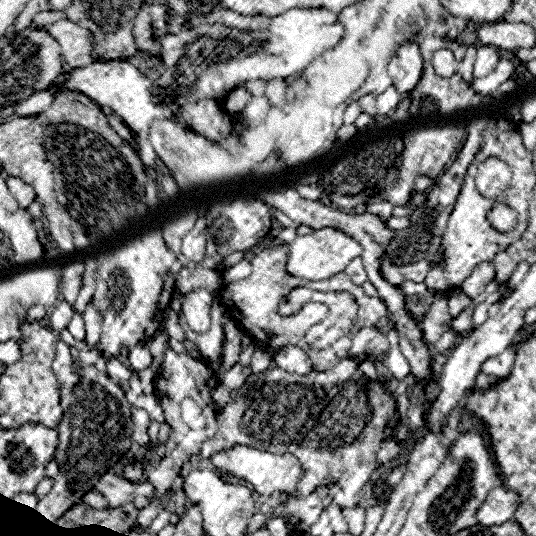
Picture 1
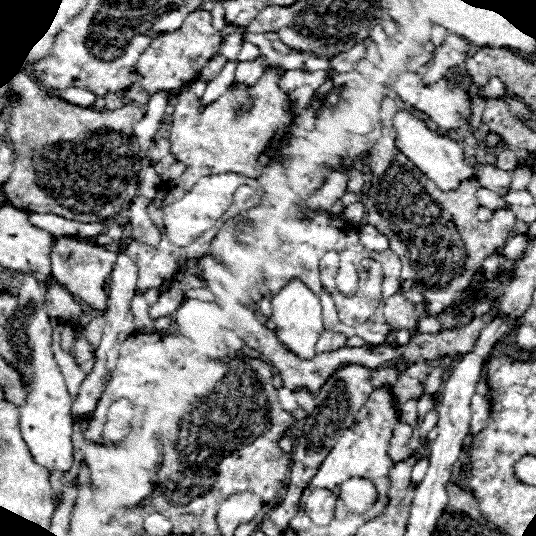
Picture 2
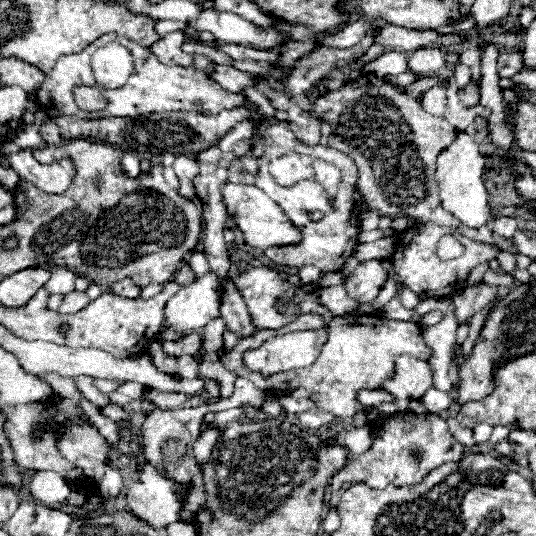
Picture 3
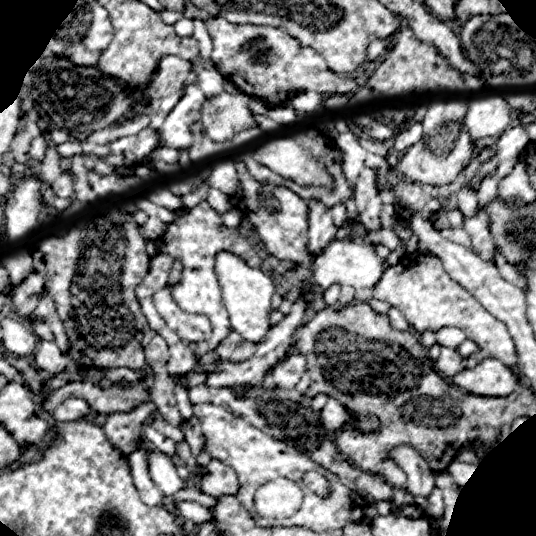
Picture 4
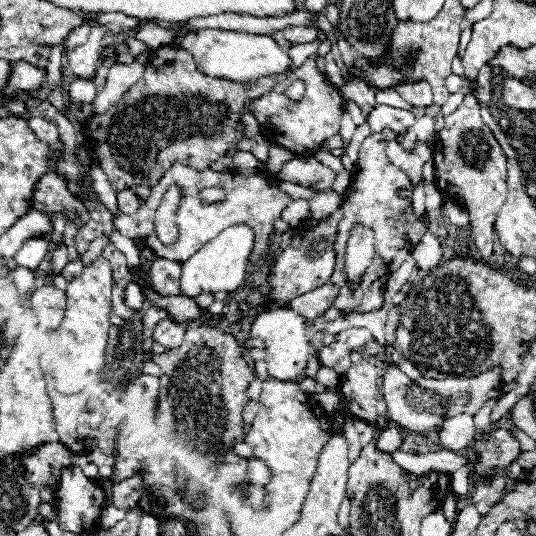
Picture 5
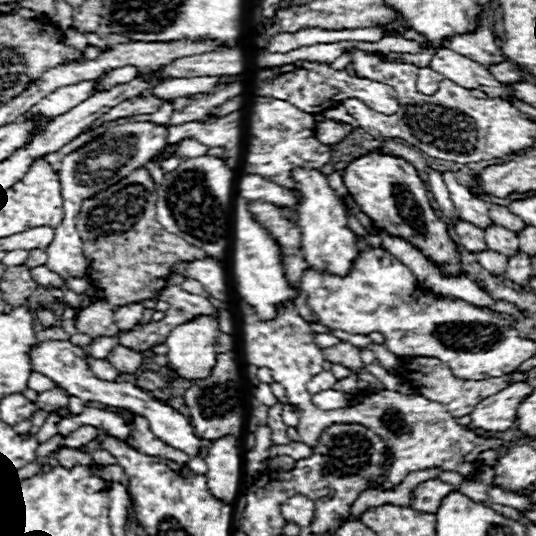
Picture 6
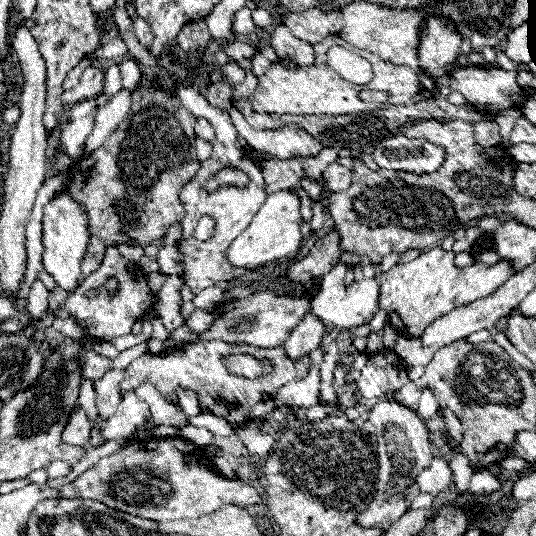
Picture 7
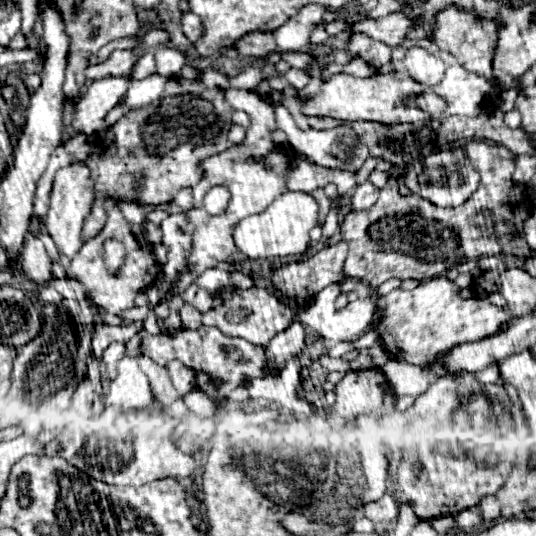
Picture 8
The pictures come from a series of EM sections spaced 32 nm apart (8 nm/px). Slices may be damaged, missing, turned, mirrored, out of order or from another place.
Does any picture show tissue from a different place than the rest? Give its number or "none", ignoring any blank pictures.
6

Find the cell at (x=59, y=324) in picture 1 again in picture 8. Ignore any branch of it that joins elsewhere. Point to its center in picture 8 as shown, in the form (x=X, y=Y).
(x=129, y=388)

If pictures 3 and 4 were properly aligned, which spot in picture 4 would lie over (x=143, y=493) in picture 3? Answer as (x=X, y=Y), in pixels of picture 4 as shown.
(x=489, y=122)

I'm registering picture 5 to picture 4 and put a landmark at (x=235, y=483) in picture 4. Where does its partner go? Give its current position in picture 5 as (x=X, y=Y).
(x=54, y=323)

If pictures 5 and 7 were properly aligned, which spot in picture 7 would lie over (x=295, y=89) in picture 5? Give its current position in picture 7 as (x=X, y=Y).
(x=91, y=291)

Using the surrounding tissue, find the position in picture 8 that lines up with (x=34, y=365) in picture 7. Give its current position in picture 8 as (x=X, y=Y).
(x=39, y=322)

